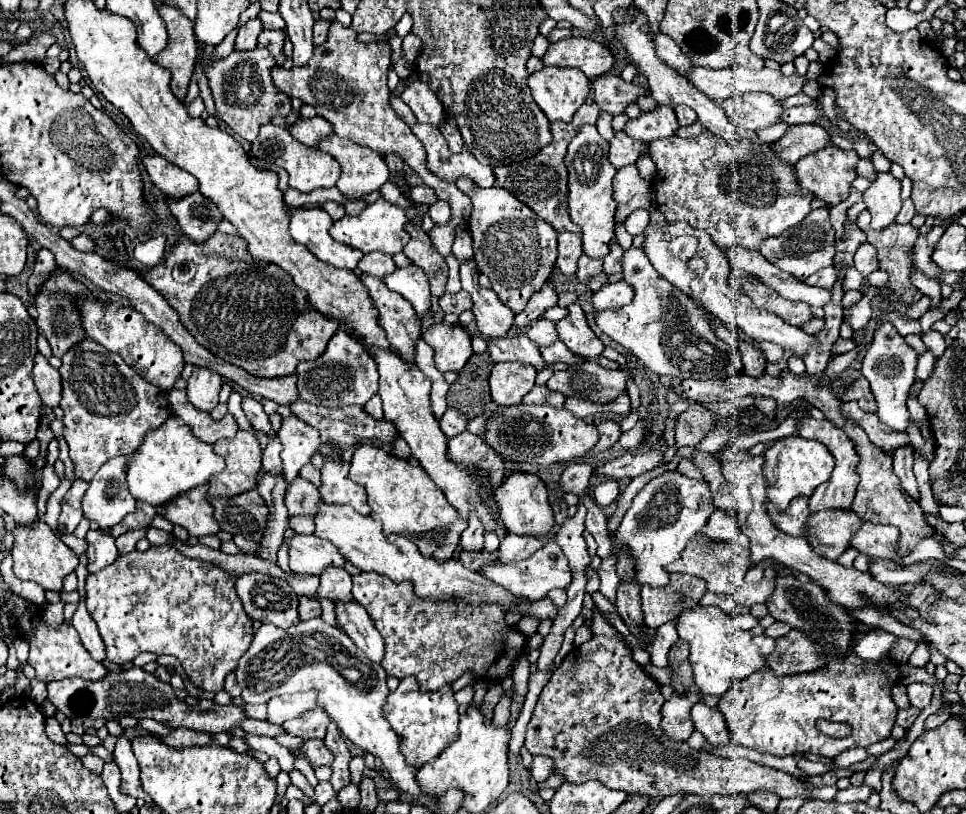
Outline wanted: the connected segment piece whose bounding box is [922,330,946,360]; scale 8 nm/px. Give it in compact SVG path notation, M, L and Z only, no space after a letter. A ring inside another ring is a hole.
M934 330L926 332L926 334L922 336L922 340L924 340L926 348L928 348L928 350L932 350L932 354L934 354L934 358L936 358L936 360L938 360L938 358L942 356L942 352L946 350L946 342L944 342L944 338L942 338L938 332L934 332Z

